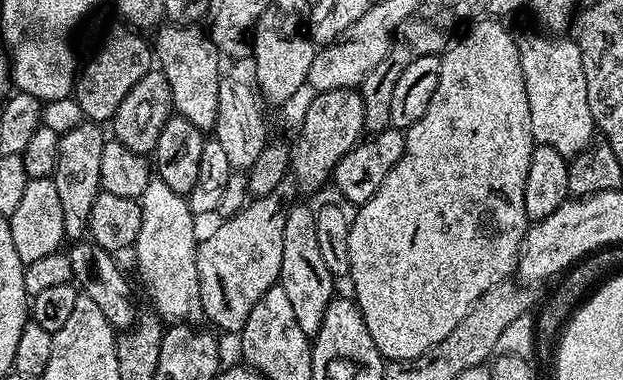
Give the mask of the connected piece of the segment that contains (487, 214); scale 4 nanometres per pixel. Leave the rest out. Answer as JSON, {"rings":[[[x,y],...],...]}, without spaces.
{"rings":[[[481,19],[471,26],[472,29],[464,38],[453,40],[452,44],[444,50],[440,57],[440,66],[442,67],[442,75],[438,75],[438,87],[434,91],[434,99],[430,99],[430,107],[426,111],[426,115],[422,115],[422,119],[418,119],[418,123],[411,125],[404,133],[404,154],[402,159],[398,159],[398,163],[390,171],[390,175],[386,175],[386,179],[382,179],[382,183],[378,187],[378,191],[365,203],[355,210],[354,216],[350,221],[350,267],[347,276],[352,277],[352,289],[356,305],[362,311],[362,319],[366,323],[366,331],[370,331],[370,339],[374,339],[374,347],[378,347],[380,356],[385,362],[389,361],[417,361],[426,351],[433,349],[438,343],[442,343],[442,339],[446,339],[446,335],[450,335],[450,331],[454,331],[454,327],[458,327],[458,323],[462,323],[462,319],[470,311],[470,307],[474,304],[487,289],[495,285],[507,282],[508,276],[513,276],[516,268],[516,259],[520,255],[520,244],[524,242],[524,236],[530,224],[530,218],[526,211],[526,171],[530,171],[530,155],[534,148],[532,140],[532,128],[530,127],[530,103],[526,99],[526,83],[524,82],[524,72],[522,71],[522,63],[520,62],[520,47],[517,38],[512,38],[510,30],[504,26],[505,22],[500,19]]]}

